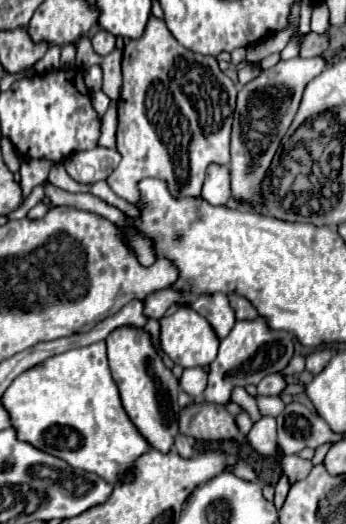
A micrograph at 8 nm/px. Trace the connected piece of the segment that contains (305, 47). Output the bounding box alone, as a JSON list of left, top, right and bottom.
[300,33,328,57]

